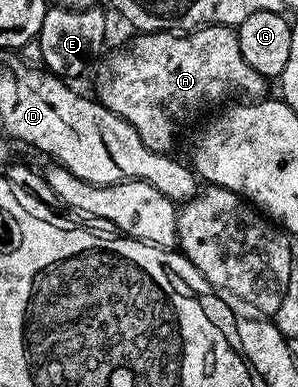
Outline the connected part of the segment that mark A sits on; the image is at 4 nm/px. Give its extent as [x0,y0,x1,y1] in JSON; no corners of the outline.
[97,24,269,153]

